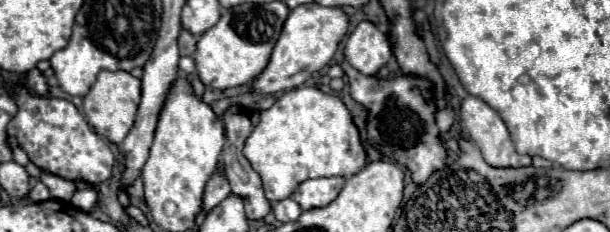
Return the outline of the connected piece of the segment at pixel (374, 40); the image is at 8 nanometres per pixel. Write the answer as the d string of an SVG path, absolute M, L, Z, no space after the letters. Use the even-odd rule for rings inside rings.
M362 21L348 35L344 57L360 73L376 75L390 61L392 47L384 33L380 33L370 21Z

